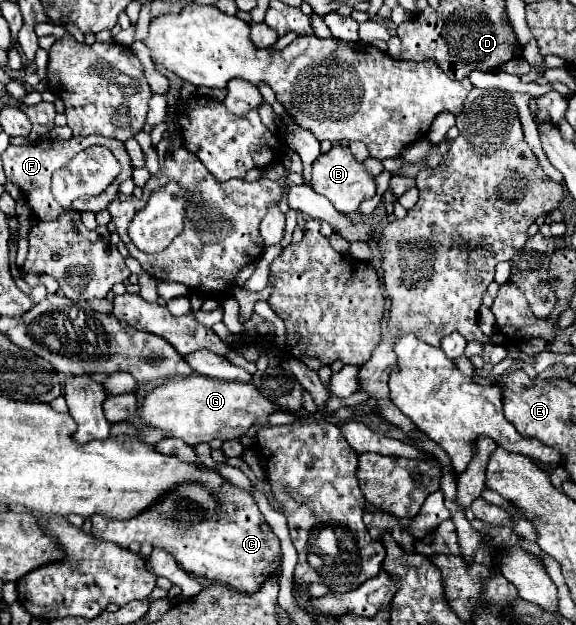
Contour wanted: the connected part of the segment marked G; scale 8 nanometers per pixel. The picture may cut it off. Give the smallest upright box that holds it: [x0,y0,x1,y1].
[140,375,276,445]

